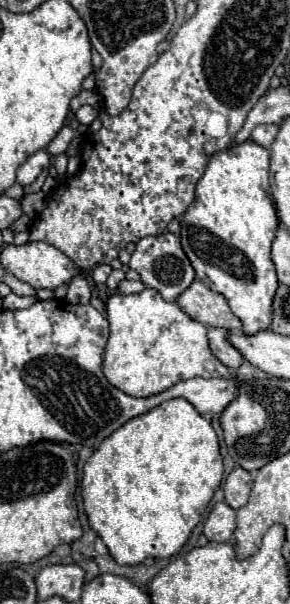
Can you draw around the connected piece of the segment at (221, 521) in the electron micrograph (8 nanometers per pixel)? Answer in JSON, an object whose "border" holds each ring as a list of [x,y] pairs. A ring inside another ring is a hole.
{"border":[[[217,503],[205,521],[203,535],[207,537],[207,541],[229,543],[233,539],[233,531],[235,531],[235,511],[227,503]]]}

